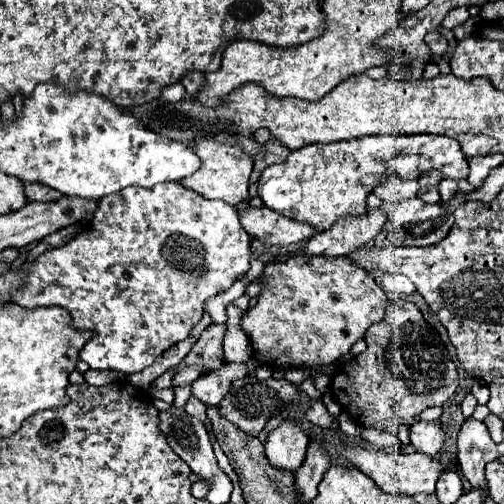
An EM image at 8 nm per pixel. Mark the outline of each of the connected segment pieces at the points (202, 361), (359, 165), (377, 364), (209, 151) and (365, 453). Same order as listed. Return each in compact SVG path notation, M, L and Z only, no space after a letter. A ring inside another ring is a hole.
M226 324L208 326L200 334L200 338L194 344L194 348L190 350L190 354L184 358L184 364L200 370L202 374L218 370L224 364L228 364L224 358L224 350L222 350L224 334L226 334Z
M362 136L354 140L342 140L342 142L330 142L330 144L308 144L304 148L292 150L288 154L288 160L282 164L272 164L266 168L266 172L260 178L258 184L258 196L264 200L264 206L270 210L276 210L278 214L310 224L318 232L324 232L332 228L332 224L346 216L360 216L366 214L366 198L368 194L390 174L398 174L400 178L418 180L424 172L442 172L444 178L464 180L468 176L468 160L462 156L458 142L450 140L446 136Z
M404 300L392 302L386 308L382 322L376 322L366 330L364 340L368 348L353 358L350 369L348 368L346 372L339 371L333 376L330 387L334 398L342 404L348 416L360 426L396 434L398 424L408 424L408 426L416 424L416 418L420 416L422 410L430 406L442 406L456 392L458 370L450 360L446 346L442 344L438 334L424 322L420 310L412 302L404 302Z
M198 140L192 146L198 152L198 156L202 158L202 168L198 172L194 172L190 178L182 180L182 186L188 186L190 190L200 192L204 198L224 200L230 206L236 206L240 202L250 200L248 180L250 180L250 174L252 174L252 162L246 154L240 152L238 146L230 148L230 146L218 144L216 140Z
M344 448L346 460L352 462L358 470L362 470L366 476L370 476L384 492L400 494L400 496L414 496L414 494L432 494L434 486L440 478L440 474L446 470L436 458L414 452L414 454L386 454L382 450L366 450L366 448Z

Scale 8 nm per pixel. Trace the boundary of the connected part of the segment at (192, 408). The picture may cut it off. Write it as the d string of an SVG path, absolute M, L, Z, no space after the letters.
M193 395L188 399L188 402L185 405L185 410L189 415L200 420L203 424L206 424L206 426L210 424L206 414L206 406Z

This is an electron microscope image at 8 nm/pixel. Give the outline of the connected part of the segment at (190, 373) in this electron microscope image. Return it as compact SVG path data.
M184 368L182 372L174 374L172 386L174 386L174 388L176 388L176 386L190 386L190 384L194 382L194 378L198 378L198 372L194 372L192 368Z

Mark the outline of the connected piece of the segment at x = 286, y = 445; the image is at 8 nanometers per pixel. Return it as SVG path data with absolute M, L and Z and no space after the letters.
M284 420L278 428L274 428L268 434L268 440L264 444L266 456L268 456L270 464L282 466L282 468L294 472L306 456L308 442L310 440L298 422Z

